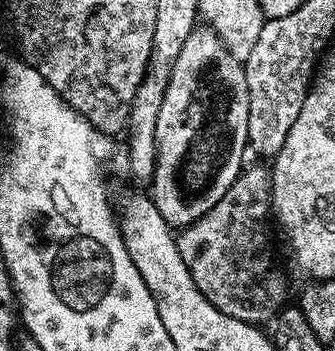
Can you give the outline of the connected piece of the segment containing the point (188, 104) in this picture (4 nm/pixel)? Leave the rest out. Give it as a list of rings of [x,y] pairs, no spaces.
[[[197,28],[193,30],[192,35],[182,44],[182,52],[178,52],[178,60],[174,62],[174,68],[170,74],[170,80],[166,86],[166,96],[162,100],[162,108],[158,112],[158,124],[156,125],[156,170],[152,173],[150,185],[152,193],[150,199],[157,206],[158,212],[162,214],[165,220],[172,228],[183,228],[197,222],[234,184],[234,180],[239,176],[244,162],[244,150],[249,149],[248,145],[248,125],[250,124],[250,84],[246,84],[246,72],[244,71],[243,62],[239,62],[233,54],[226,48],[224,41],[219,38],[210,28]]]

